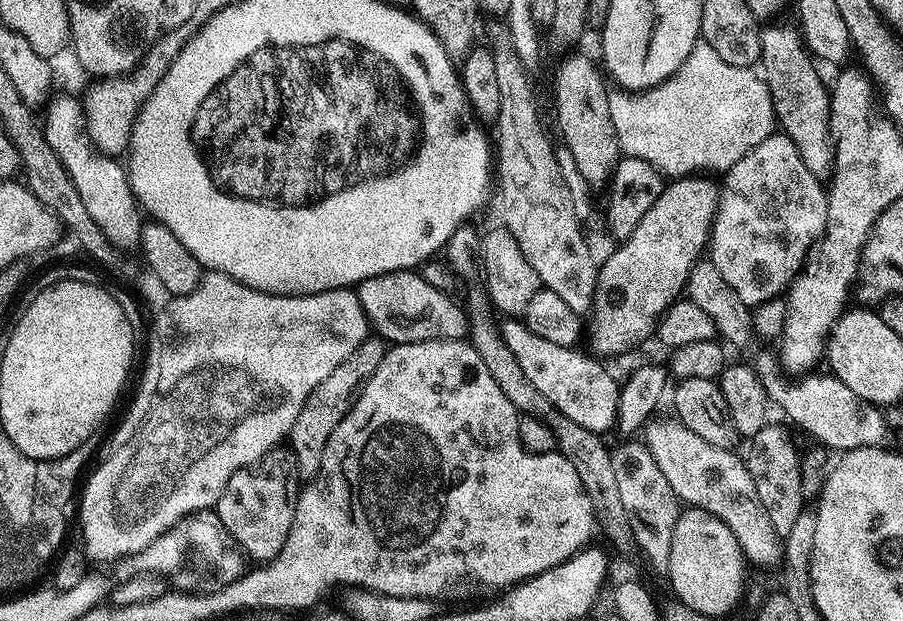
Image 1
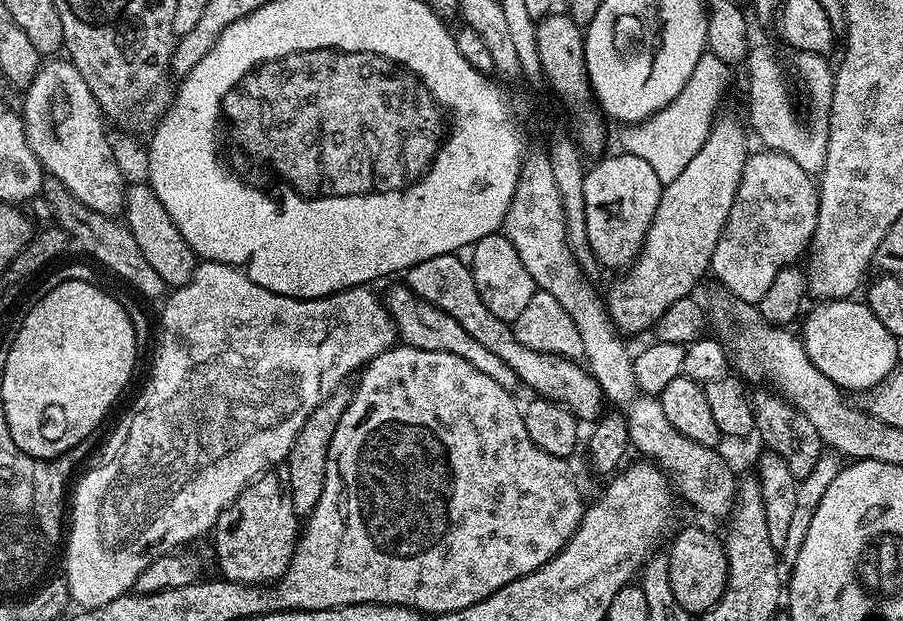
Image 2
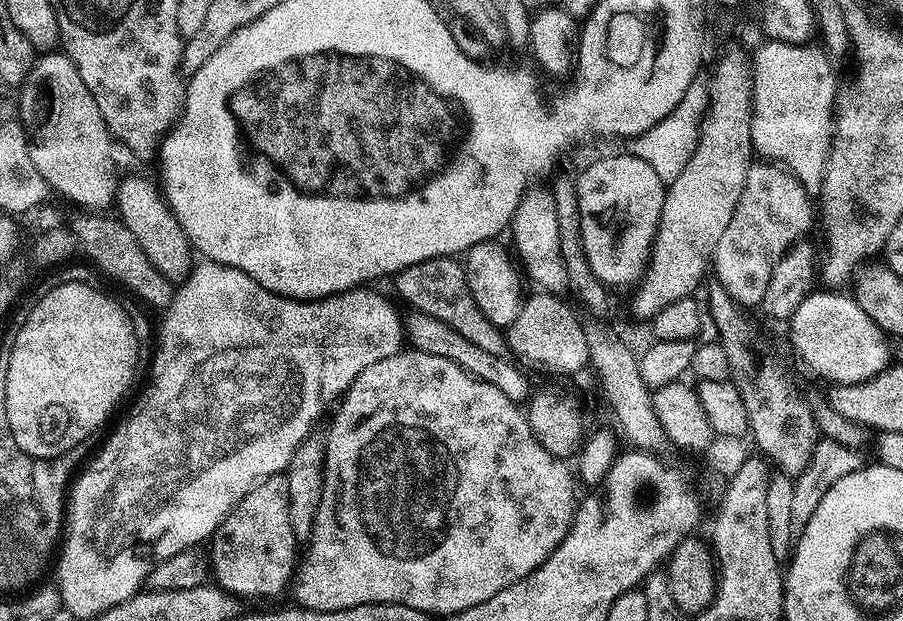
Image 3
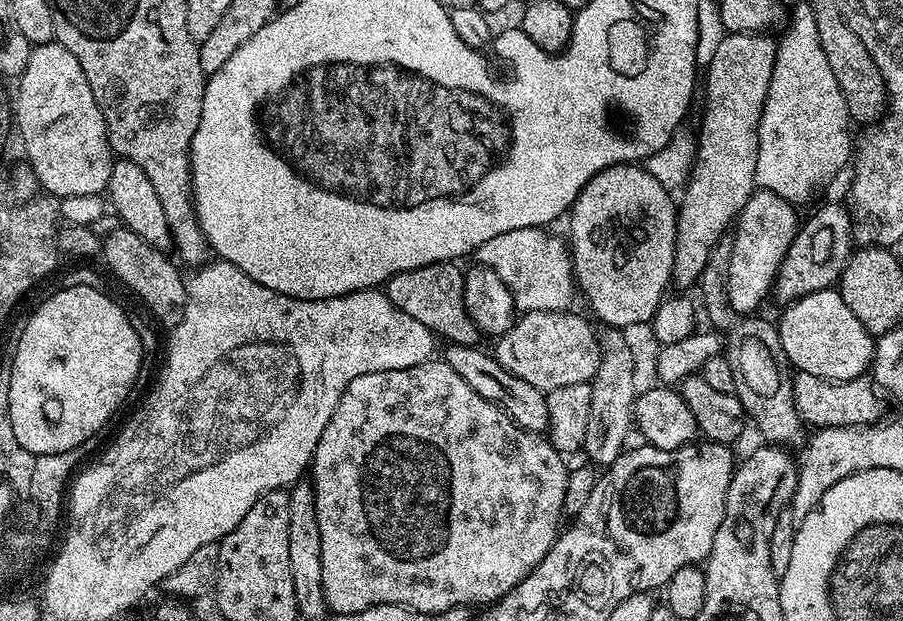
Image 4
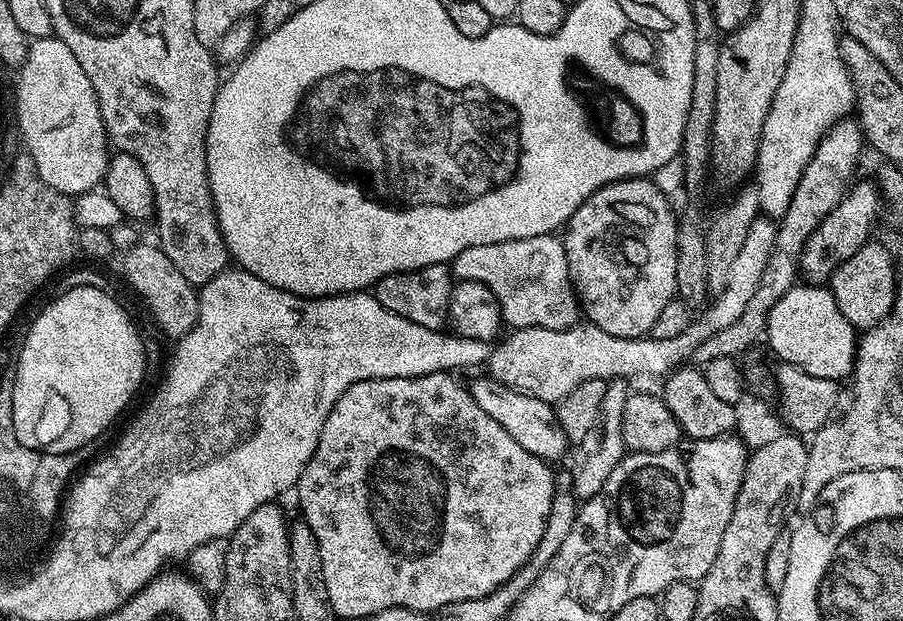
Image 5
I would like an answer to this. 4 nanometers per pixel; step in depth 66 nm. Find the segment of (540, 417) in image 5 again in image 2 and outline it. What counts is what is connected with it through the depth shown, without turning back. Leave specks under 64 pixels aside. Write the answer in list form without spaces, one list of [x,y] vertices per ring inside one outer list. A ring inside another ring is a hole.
[[[397,284],[389,290],[387,296],[385,294],[384,305],[392,317],[401,345],[442,354],[458,354],[458,358],[466,358],[466,362],[470,362],[474,370],[482,370],[482,374],[494,378],[498,386],[509,390],[517,387],[518,381],[514,370],[510,370],[510,366],[506,366],[506,362],[502,362],[502,358],[494,354],[494,350],[482,346],[482,342],[474,342],[474,338],[470,338],[470,334],[466,334],[466,330],[462,330],[462,326],[458,326],[458,322],[454,322],[450,314],[430,306],[403,284]]]

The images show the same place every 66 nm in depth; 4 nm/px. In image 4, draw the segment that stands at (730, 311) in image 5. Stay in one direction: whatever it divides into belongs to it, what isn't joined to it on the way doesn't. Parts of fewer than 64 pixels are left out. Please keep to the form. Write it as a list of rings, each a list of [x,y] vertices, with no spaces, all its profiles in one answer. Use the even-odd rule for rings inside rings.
[[[756,190],[736,217],[736,237],[731,237],[732,249],[728,259],[728,300],[737,313],[755,313],[755,308],[773,291],[776,272],[798,231],[796,212],[797,209],[778,198],[778,194]],[[575,311],[547,312],[525,312],[513,323],[510,331],[495,341],[494,355],[496,361],[503,368],[510,370],[522,382],[530,382],[530,386],[537,388],[545,394],[558,390],[562,386],[574,386],[575,384],[586,384],[591,381],[599,368],[600,346],[597,340],[597,329],[591,328],[580,316],[575,316]]]

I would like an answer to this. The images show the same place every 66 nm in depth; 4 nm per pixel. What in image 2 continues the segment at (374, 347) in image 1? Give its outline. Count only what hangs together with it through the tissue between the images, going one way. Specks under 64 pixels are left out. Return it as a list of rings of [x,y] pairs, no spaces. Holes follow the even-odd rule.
[[[341,386],[334,389],[317,408],[312,411],[310,418],[298,430],[298,438],[294,438],[294,446],[290,446],[290,454],[286,461],[286,490],[292,499],[292,510],[297,517],[306,518],[318,506],[318,498],[322,498],[322,486],[326,486],[326,462],[330,438],[334,438],[334,430],[346,412],[346,406],[352,401],[352,392]]]

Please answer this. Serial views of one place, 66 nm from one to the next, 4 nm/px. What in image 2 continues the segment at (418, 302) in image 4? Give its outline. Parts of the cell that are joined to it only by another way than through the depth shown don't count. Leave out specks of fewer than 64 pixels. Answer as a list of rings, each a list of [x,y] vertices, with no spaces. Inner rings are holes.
[[[451,252],[426,258],[426,262],[418,262],[404,269],[402,284],[430,306],[450,314],[450,318],[454,318],[454,322],[458,322],[458,326],[462,326],[462,330],[474,338],[474,342],[482,342],[482,346],[494,350],[494,354],[498,354],[498,358],[502,358],[502,362],[514,370],[517,381],[533,388],[537,397],[563,404],[577,421],[595,421],[601,415],[600,407],[605,407],[606,401],[604,392],[587,367],[580,365],[579,368],[576,360],[565,360],[562,356],[551,356],[522,346],[522,342],[512,336],[509,321],[494,318],[494,314],[486,310],[478,298],[471,267],[465,261],[463,264],[460,258]]]

